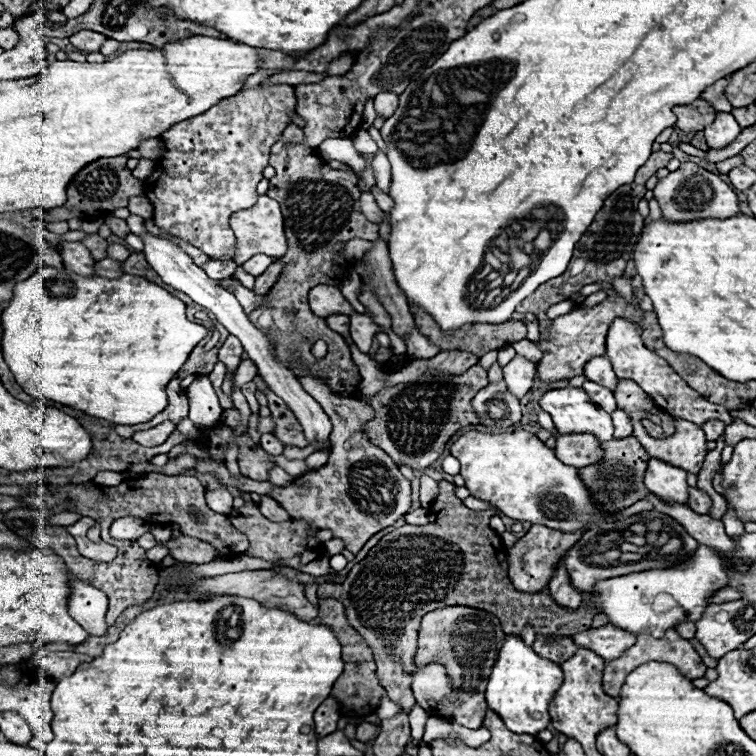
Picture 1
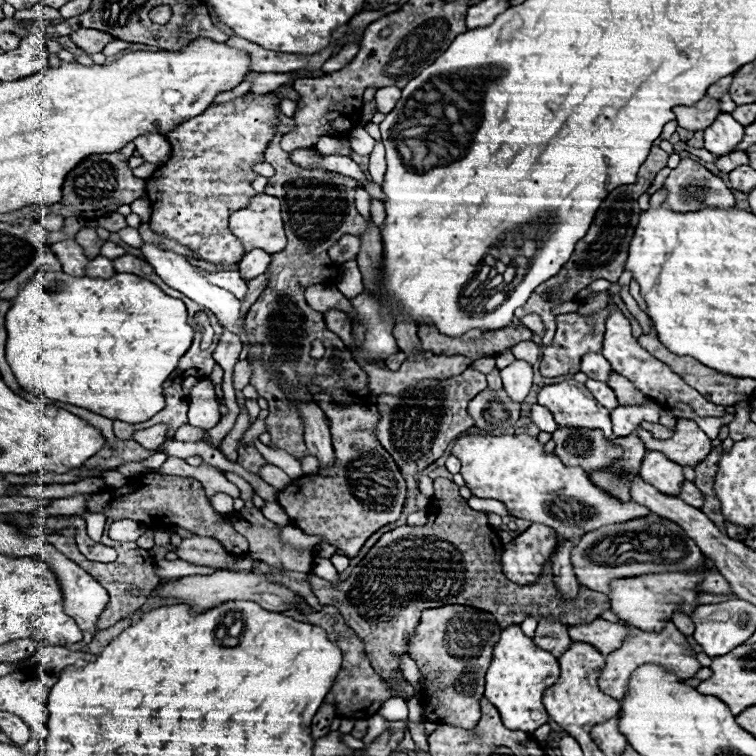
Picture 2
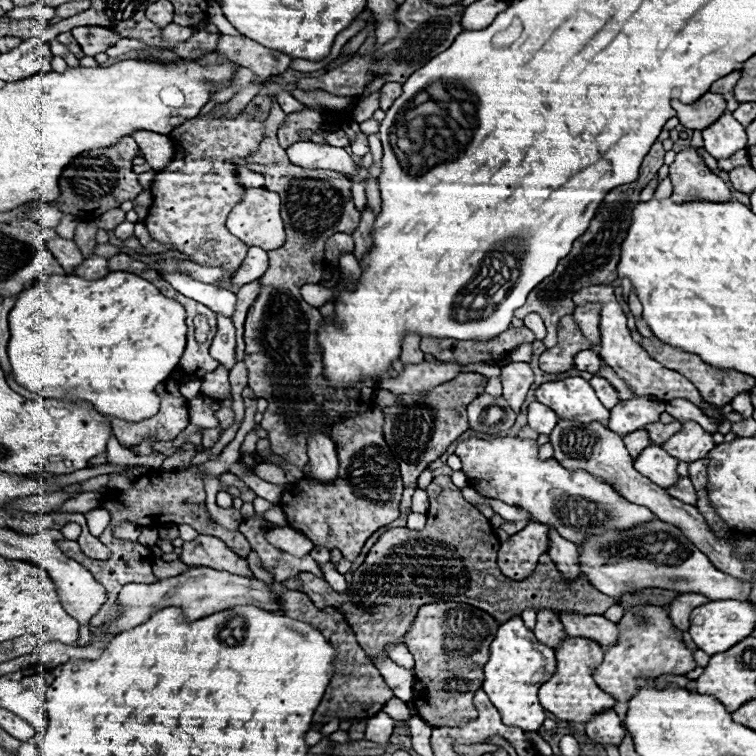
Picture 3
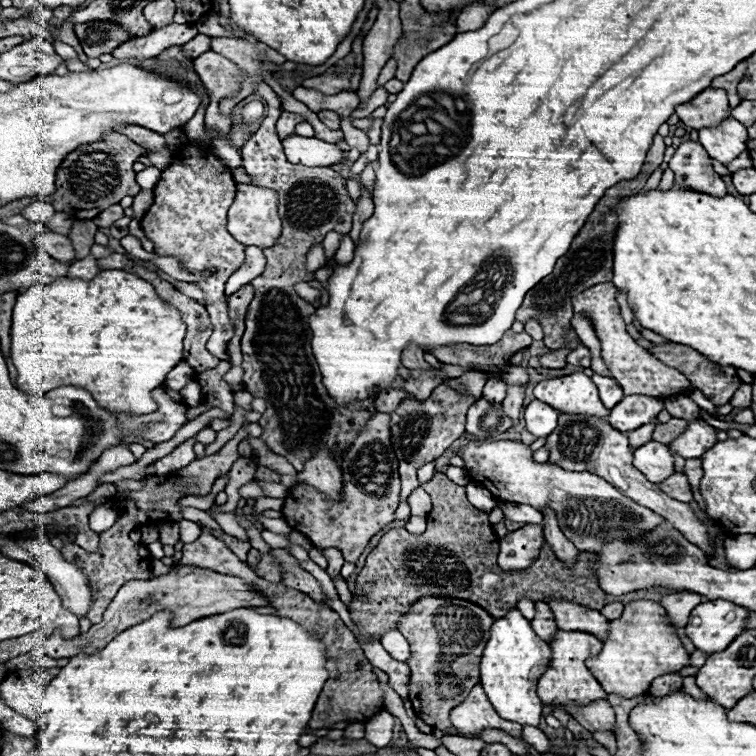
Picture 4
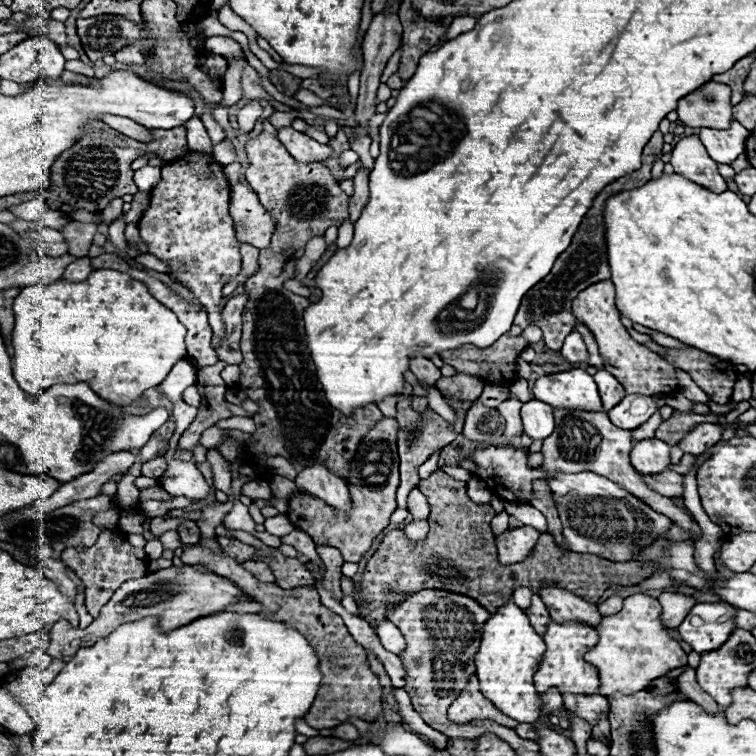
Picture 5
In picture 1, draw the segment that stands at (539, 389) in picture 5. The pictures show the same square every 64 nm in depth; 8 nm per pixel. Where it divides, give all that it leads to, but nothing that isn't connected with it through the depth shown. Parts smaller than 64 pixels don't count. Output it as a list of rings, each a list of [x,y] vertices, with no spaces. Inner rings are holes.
[[[556,388],[548,390],[540,398],[542,410],[546,410],[558,432],[590,432],[598,434],[598,440],[612,438],[612,418],[608,412],[598,408],[582,388]]]

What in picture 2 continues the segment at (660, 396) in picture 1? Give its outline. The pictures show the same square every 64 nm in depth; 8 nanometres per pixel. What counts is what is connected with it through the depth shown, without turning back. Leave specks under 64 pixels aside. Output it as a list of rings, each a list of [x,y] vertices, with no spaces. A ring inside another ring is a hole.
[[[610,300],[608,304],[610,308],[610,316],[606,320],[606,332],[604,332],[604,344],[602,344],[602,354],[604,358],[610,362],[612,370],[618,372],[620,376],[628,378],[644,396],[650,396],[654,398],[658,404],[662,404],[664,408],[670,408],[674,406],[676,402],[686,402],[694,408],[696,414],[700,416],[724,416],[724,408],[718,406],[718,404],[712,404],[708,400],[704,400],[692,386],[688,386],[678,374],[674,374],[664,362],[656,360],[652,354],[648,354],[640,344],[638,340],[632,336],[632,330],[630,330],[630,322],[628,318],[622,314],[622,310]]]

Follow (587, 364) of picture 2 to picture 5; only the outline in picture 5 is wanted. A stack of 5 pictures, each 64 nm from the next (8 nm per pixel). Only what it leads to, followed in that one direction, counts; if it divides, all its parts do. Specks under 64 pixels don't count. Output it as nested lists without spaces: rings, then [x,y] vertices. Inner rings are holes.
[[[572,330],[566,338],[564,338],[564,346],[562,346],[562,356],[568,362],[586,362],[588,360],[588,352],[586,352],[586,344],[582,340],[582,336],[578,334],[578,330]]]

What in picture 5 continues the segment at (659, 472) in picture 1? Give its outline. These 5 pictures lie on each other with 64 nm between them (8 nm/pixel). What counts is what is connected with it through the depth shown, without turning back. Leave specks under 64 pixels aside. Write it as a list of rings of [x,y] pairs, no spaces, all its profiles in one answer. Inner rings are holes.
[[[658,438],[638,440],[630,450],[630,462],[642,474],[658,474],[664,472],[670,464],[668,452],[670,446]]]

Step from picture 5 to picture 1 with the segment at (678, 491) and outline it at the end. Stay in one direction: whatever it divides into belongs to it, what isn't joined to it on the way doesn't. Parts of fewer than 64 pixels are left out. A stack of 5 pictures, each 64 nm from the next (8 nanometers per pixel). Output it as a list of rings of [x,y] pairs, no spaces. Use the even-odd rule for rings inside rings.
[[[688,488],[688,506],[694,510],[694,512],[698,512],[698,514],[708,514],[708,510],[710,510],[710,498],[708,498],[708,494],[706,492],[702,492],[702,490],[698,490],[698,488]]]

